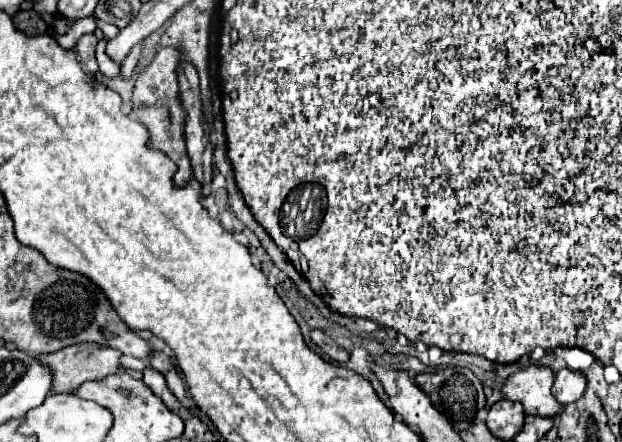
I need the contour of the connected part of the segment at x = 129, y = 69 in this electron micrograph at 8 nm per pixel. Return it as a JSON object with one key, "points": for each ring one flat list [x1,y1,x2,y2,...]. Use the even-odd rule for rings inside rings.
{"points":[[140,44,134,46,134,50,126,56,126,60,124,60,122,68,120,68,120,76,122,76,124,80,128,80,128,78,132,76,134,68,136,68,136,64,138,64,138,56,140,56]]}

